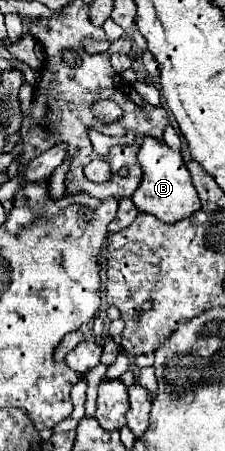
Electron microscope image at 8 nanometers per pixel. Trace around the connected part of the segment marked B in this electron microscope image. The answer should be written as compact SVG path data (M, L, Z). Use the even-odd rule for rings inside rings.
M147 136L139 148L137 158L139 158L139 166L143 166L145 174L143 174L143 182L139 184L139 188L135 190L131 200L139 212L153 214L161 222L173 224L183 218L189 218L195 210L201 208L197 190L191 182L191 174L189 174L187 166L183 164L181 152L169 148L165 142L159 142L159 140Z

